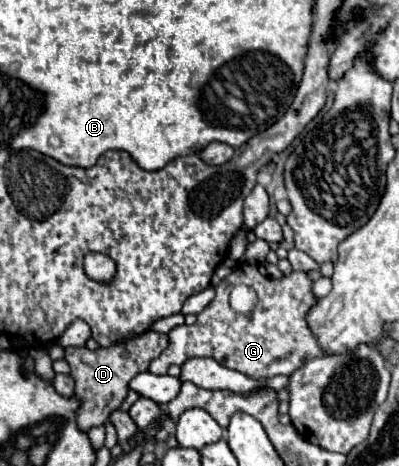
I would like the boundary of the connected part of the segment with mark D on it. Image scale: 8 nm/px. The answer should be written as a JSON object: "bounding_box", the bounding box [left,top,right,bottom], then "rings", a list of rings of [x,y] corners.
{"bounding_box":[65,331,167,433],"rings":[[[145,331],[143,335],[123,343],[111,345],[107,349],[87,349],[87,347],[67,347],[65,361],[71,365],[71,377],[75,379],[73,397],[81,403],[77,409],[77,427],[87,433],[95,425],[103,425],[113,409],[119,409],[127,397],[129,381],[149,369],[149,363],[159,357],[167,347],[167,335],[157,331]]]}

